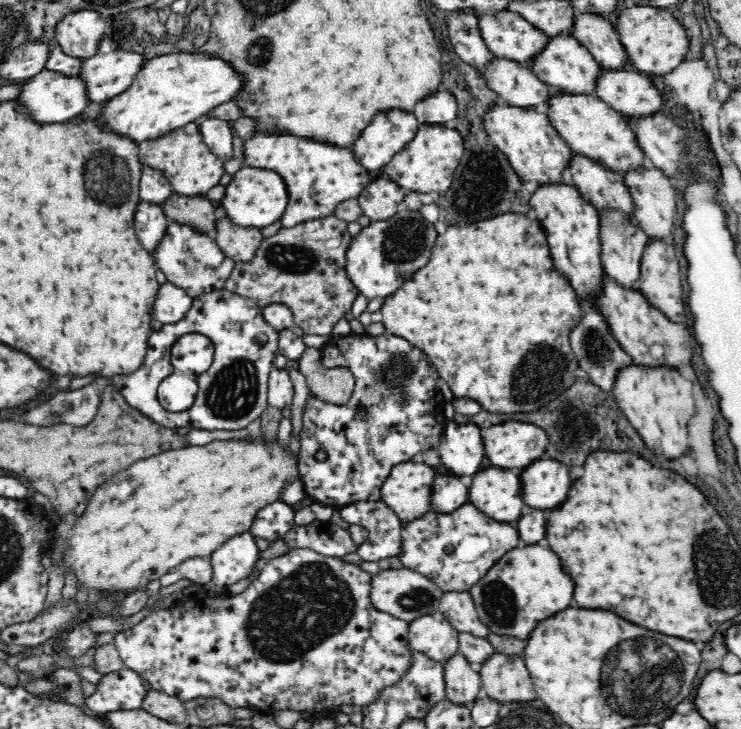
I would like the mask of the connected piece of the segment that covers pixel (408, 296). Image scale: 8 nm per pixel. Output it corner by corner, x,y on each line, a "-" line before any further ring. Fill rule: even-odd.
504,214
504,216
494,217
492,220
484,220
478,224
470,224
464,230
456,228
456,225
449,226
443,235
437,236
436,246
433,248
432,260
428,264
415,272
407,283
404,283
398,291
393,292
384,301
381,307
382,321
386,327
386,334
394,335
408,341
412,346
420,348
426,359
430,360
430,366
434,366
440,374
440,378
446,382
446,387
450,388
454,398
470,398
476,400
482,410
488,410
492,414
512,414
512,412
536,412
540,406
550,404
558,396
568,392
576,379
582,375
578,356
570,346
570,332
582,322
581,297
578,298
576,290
570,286
568,276
558,270
552,262
551,248
546,240
545,230
537,219
526,218
527,215

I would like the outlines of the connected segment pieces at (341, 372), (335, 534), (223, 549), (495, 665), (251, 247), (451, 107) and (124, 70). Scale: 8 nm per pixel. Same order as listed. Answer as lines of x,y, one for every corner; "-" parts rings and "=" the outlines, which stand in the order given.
308,347
297,362
299,371
305,376
306,383
308,383
310,400
318,400
324,404
342,405
351,398
355,388
355,376
349,368
344,366
328,368
323,364
321,351
313,347
=
315,520
307,526
295,525
280,539
286,544
288,551
305,548
313,550
319,555
337,559
356,552
359,547
351,540
347,530
340,526
336,527
330,521
=
248,532
233,536
211,556
213,592
242,580
258,578
264,559
254,535
=
494,653
478,667
483,695
498,703
532,702
538,698
526,664
518,656
=
220,215
214,240
230,260
250,264
258,256
265,238
262,229
243,230
233,226
224,215
=
440,91
436,96
430,96
430,100
422,100
415,104
413,113
419,120
419,127
428,125
444,125
448,120
456,118
456,99
450,91
=
131,50
96,53
81,60
77,78
84,86
86,102
104,103
132,84
134,74
143,67
142,55

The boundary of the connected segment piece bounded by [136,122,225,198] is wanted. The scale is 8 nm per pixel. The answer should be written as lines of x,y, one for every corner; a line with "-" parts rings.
196,122
177,128
160,140
146,142
148,144
138,143
136,146
140,164
154,171
160,171
177,195
188,198
205,196
208,190
219,184
221,176
225,173
224,160
210,152
208,145
204,142
202,129

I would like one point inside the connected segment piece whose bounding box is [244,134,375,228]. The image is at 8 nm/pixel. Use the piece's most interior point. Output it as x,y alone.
319,176

